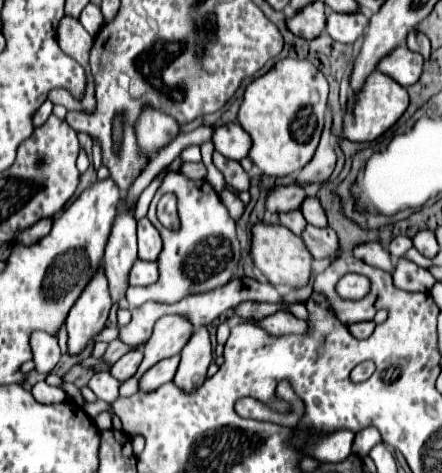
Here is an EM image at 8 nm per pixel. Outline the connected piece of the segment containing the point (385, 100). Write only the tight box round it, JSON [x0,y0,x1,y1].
[344,71,408,143]

